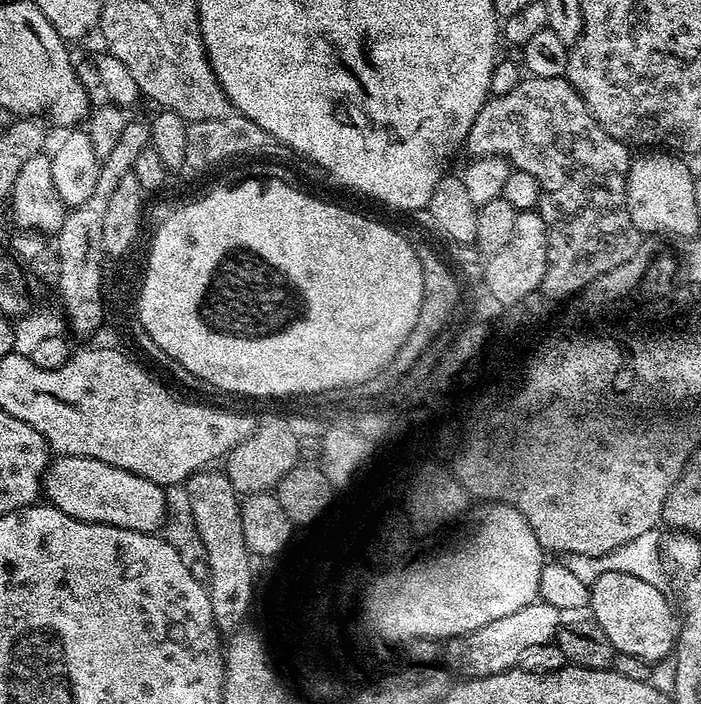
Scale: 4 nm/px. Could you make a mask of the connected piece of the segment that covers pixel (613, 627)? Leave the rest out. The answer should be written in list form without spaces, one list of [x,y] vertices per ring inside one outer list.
[[[602,573],[592,588],[591,619],[610,638],[610,646],[614,646],[616,653],[653,666],[675,653],[682,627],[681,617],[676,617],[664,593],[663,587],[656,588],[631,574]]]

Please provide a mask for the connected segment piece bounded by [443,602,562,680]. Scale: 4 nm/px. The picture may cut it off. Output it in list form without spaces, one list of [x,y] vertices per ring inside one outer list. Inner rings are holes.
[[[543,602],[531,604],[518,614],[503,616],[502,619],[487,624],[482,630],[476,630],[465,636],[455,636],[453,640],[447,641],[443,645],[443,663],[453,673],[461,672],[459,674],[461,677],[473,680],[509,672],[533,649],[540,649],[544,644],[551,644],[557,639],[561,631],[560,620],[562,614],[554,606]]]

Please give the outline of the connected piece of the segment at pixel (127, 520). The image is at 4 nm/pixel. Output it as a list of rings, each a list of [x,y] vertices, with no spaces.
[[[57,455],[48,465],[44,474],[42,496],[51,507],[62,510],[62,514],[70,514],[75,520],[85,520],[91,524],[109,524],[126,530],[155,533],[164,524],[164,515],[168,512],[168,500],[164,497],[165,489],[161,485],[150,482],[150,478],[142,478],[130,470],[122,470],[118,466],[110,466],[106,462],[98,462],[85,456]]]

